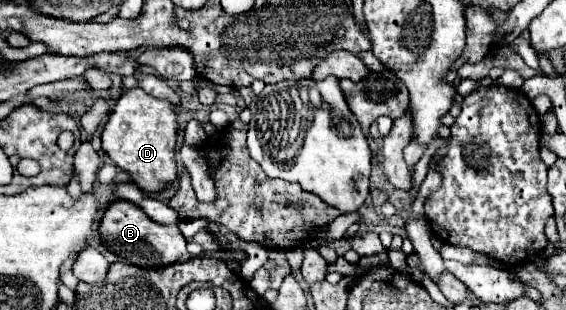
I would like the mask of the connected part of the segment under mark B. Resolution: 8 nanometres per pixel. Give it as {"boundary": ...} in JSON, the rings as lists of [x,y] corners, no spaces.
{"boundary":[[[122,199],[106,209],[100,221],[100,239],[108,251],[120,255],[130,265],[142,269],[162,269],[192,259],[192,255],[186,249],[186,239],[180,233],[178,225],[158,225],[140,207]]]}

